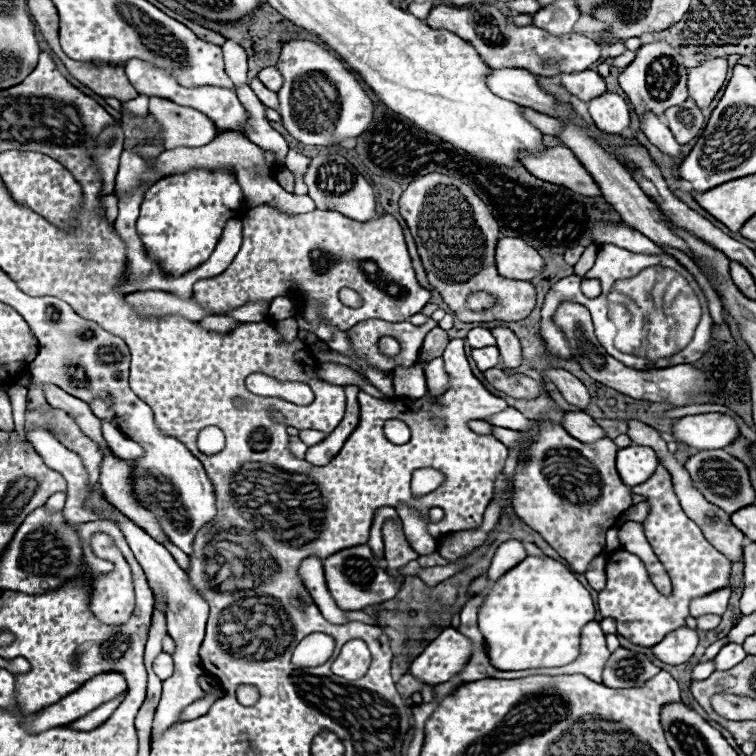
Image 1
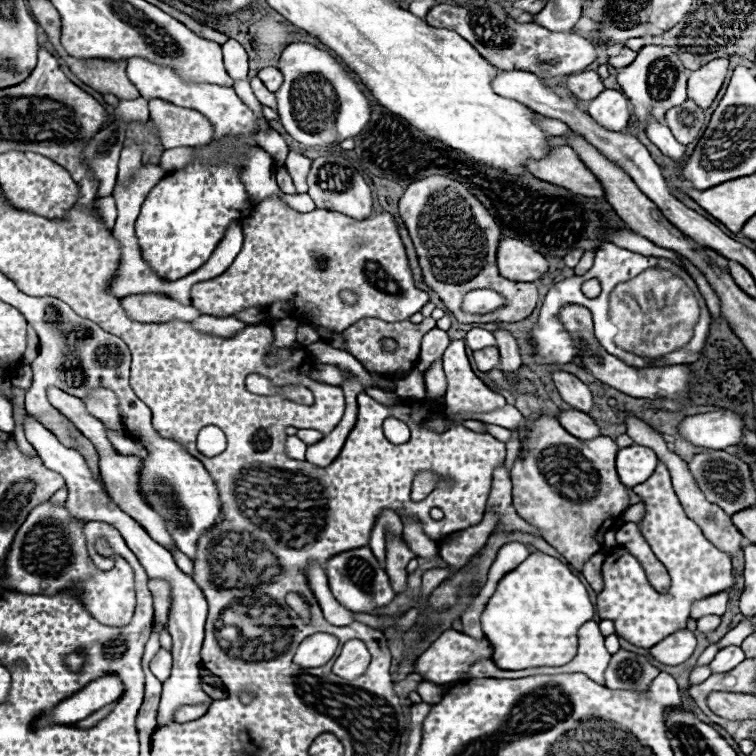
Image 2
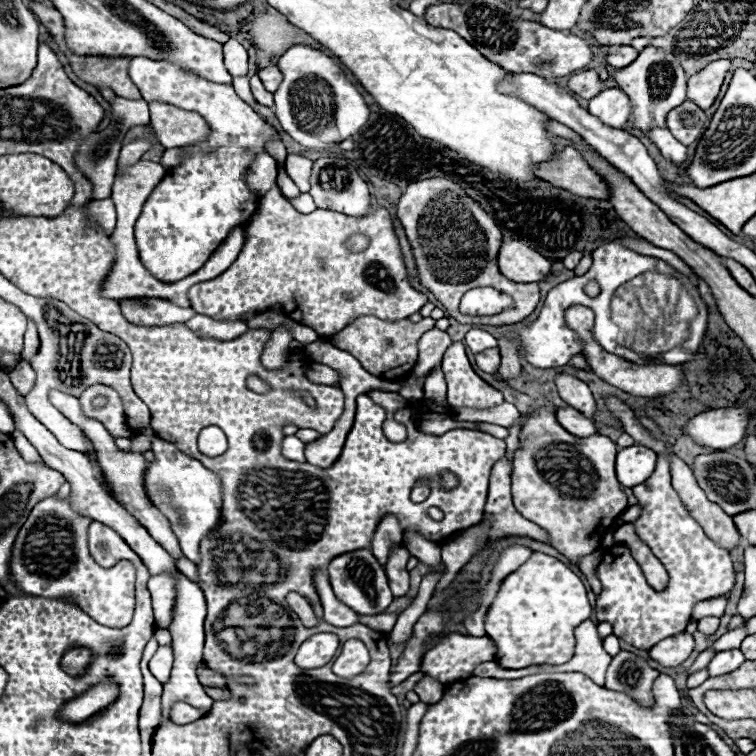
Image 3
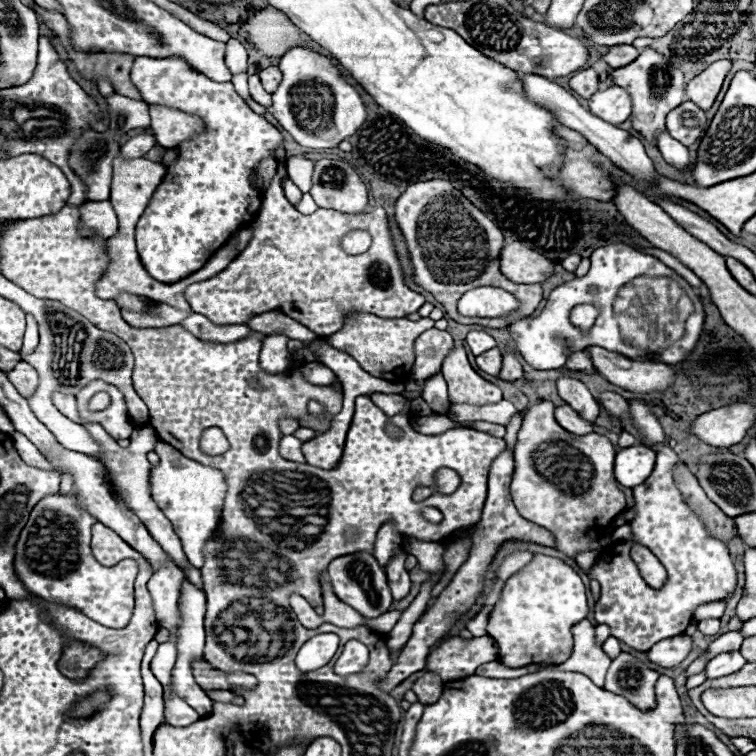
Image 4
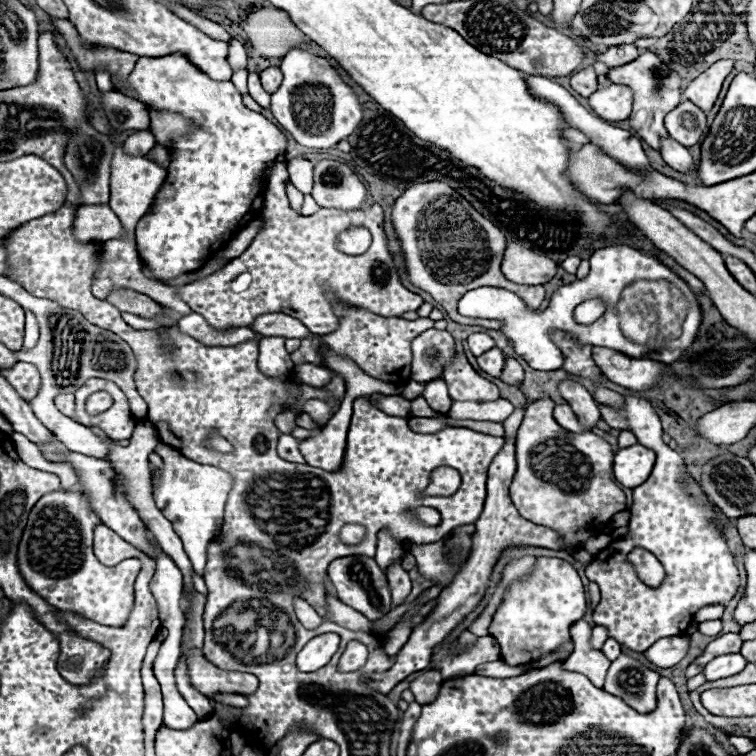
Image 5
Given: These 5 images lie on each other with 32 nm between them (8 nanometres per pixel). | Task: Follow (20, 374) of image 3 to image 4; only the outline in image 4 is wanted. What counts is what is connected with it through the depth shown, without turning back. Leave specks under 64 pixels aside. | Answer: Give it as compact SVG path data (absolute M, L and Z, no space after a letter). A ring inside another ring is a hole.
M18 362L14 370L6 372L8 374L8 380L16 386L16 390L28 398L34 390L36 390L36 384L38 384L38 374L36 370L28 364L28 362Z

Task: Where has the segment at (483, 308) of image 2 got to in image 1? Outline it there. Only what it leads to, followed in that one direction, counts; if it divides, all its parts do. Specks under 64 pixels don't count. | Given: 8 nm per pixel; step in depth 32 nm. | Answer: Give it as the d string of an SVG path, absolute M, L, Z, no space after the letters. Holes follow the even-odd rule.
M476 292L476 294L472 294L472 296L468 298L468 308L472 308L472 310L486 310L486 308L490 308L494 302L496 302L496 300L494 300L492 294L488 294L488 292Z

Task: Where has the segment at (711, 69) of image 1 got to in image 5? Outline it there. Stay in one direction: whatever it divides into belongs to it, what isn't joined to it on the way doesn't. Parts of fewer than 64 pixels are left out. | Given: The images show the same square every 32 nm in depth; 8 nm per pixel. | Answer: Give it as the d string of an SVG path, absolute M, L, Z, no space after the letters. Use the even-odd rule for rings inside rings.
M718 60L718 62L714 62L708 70L704 70L700 76L696 76L688 84L688 88L684 90L686 100L694 102L704 112L710 112L716 98L718 98L718 92L722 88L724 78L730 74L732 68L734 68L734 60Z

